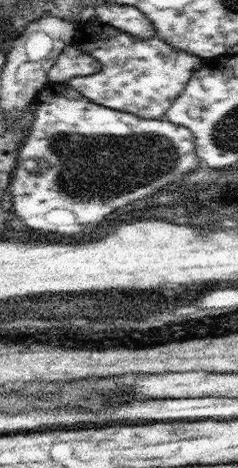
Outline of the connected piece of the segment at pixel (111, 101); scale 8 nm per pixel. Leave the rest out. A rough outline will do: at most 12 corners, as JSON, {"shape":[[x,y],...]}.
{"shape":[[101,21],[73,43],[97,59],[68,84],[91,102],[158,119],[202,57]]}

